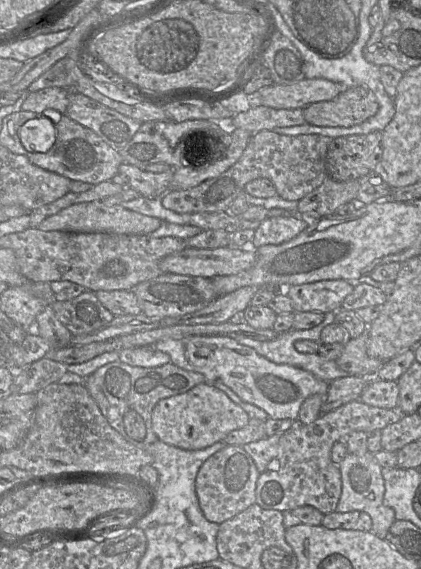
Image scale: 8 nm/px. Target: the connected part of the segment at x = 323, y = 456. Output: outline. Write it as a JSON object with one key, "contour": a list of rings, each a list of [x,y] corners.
{"contour":[[[353,400],[332,411],[321,414],[313,423],[300,424],[296,421],[294,427],[284,432],[279,440],[279,469],[267,469],[259,474],[256,481],[256,504],[263,509],[273,509],[282,512],[291,511],[301,506],[313,506],[321,513],[336,511],[341,491],[342,481],[339,465],[331,460],[331,448],[335,442],[345,442],[354,431],[369,433],[382,430],[387,425],[400,420],[401,412],[396,409],[374,407]]]}

